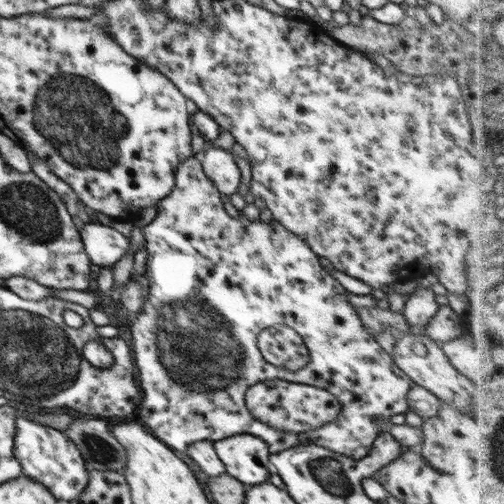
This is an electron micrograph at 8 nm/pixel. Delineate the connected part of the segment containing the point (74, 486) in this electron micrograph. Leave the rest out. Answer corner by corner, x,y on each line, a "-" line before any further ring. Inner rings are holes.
23,416
16,417
15,427
13,451
22,467
23,475
41,482
57,500
73,501
78,498
90,477
90,469
78,450
80,446
74,443
66,432

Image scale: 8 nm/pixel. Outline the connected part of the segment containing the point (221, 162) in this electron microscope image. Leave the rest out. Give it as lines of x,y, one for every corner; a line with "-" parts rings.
210,147
202,156
204,174
214,183
223,199
235,194
242,184
242,174
233,155
220,147

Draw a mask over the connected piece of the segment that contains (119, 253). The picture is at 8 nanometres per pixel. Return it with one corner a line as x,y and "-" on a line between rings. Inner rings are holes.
102,223
83,224
79,234
86,255
98,267
113,267
130,248
129,238

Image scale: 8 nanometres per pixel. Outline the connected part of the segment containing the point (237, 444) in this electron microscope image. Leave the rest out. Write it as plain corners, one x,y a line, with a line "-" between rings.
252,434
234,436
213,442
218,458
230,476
244,484
262,484
270,478
269,448
267,442

